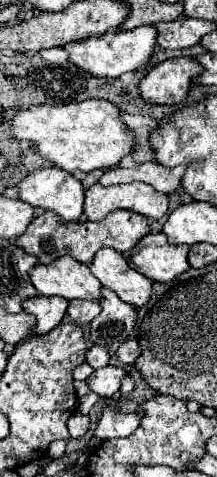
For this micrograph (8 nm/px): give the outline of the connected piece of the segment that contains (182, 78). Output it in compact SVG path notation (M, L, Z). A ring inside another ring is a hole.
M169 58L159 62L139 80L139 96L151 104L179 104L185 100L193 78L201 70L201 64L193 58Z

